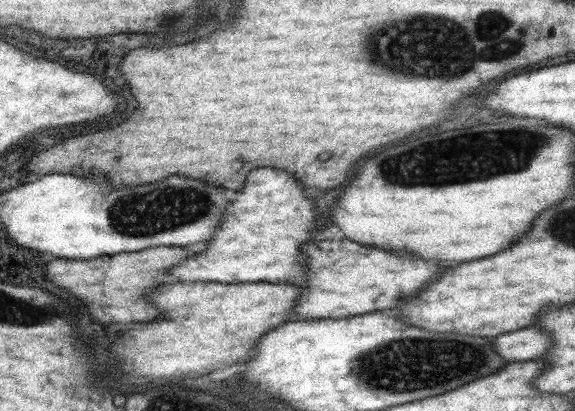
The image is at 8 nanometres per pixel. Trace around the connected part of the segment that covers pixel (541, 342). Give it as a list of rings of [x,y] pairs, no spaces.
[[[527,326],[511,331],[509,335],[493,337],[491,342],[495,352],[505,360],[505,363],[526,362],[545,355],[545,351],[552,343],[547,335],[549,333],[537,326]]]

